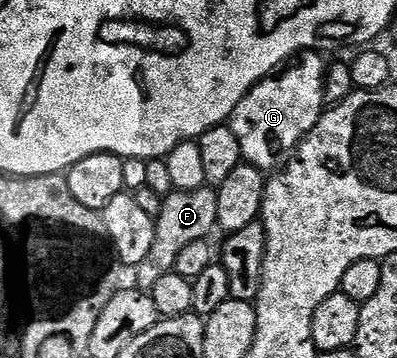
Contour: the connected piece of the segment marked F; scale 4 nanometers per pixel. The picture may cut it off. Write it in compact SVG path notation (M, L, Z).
M206 186L196 191L177 191L166 196L163 208L155 219L155 240L153 249L149 249L149 257L141 261L137 268L139 274L138 290L150 293L157 281L166 274L174 272L178 254L187 245L195 241L206 240L210 231L217 227L217 197L212 188Z

